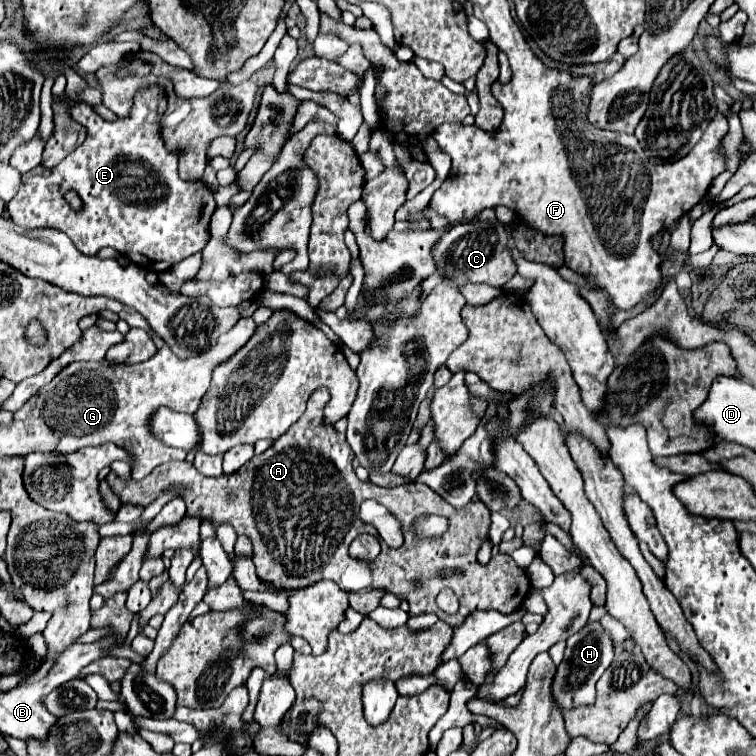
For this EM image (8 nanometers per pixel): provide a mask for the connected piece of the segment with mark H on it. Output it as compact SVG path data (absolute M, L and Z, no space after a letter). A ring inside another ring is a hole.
M600 622L584 626L584 630L576 632L572 638L566 640L566 654L560 666L556 668L556 674L552 678L552 698L560 712L570 710L572 706L592 706L596 702L596 682L608 670L614 658L614 648L610 638L600 628Z

